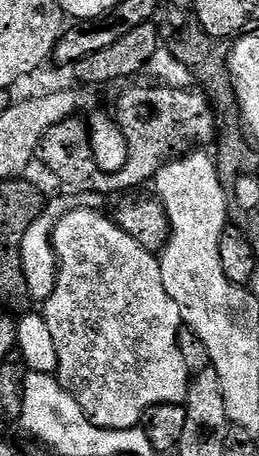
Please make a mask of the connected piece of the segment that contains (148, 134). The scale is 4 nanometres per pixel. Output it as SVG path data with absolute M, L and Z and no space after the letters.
M136 85L116 101L114 120L126 135L128 158L126 167L117 173L107 173L98 167L92 153L92 134L87 120L68 117L50 127L40 140L38 161L58 180L80 193L116 193L136 191L153 180L165 163L181 156L193 147L208 147L217 140L217 113L212 98L203 88L167 89L164 85Z

